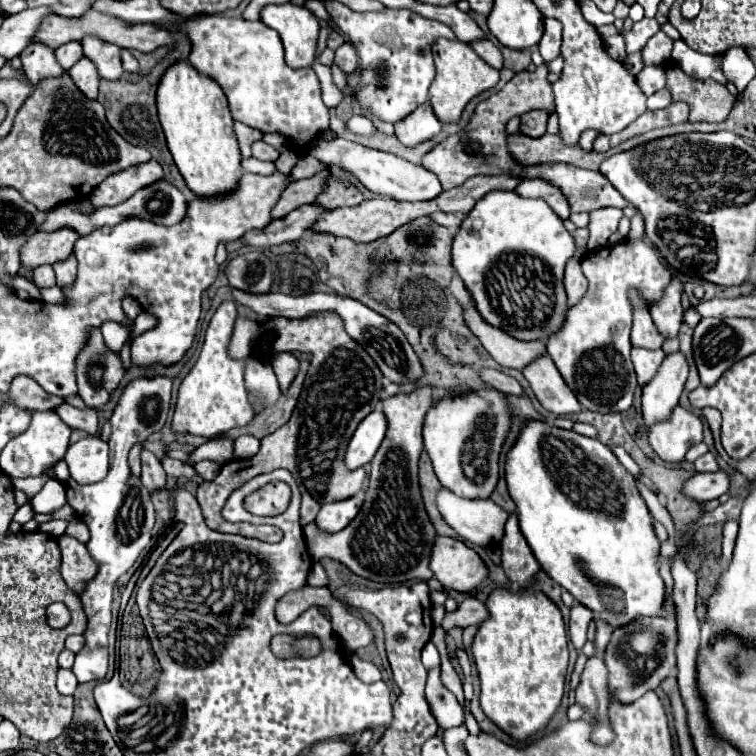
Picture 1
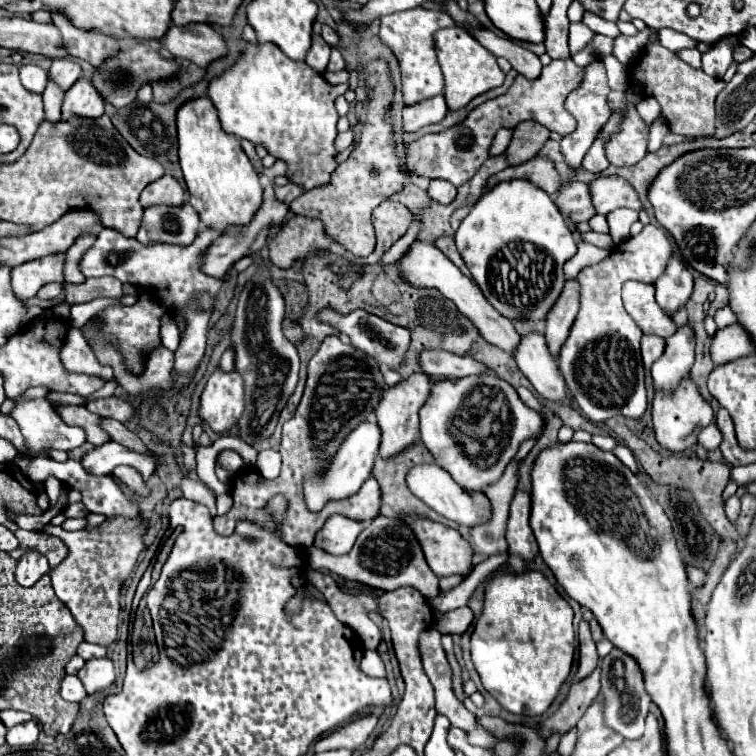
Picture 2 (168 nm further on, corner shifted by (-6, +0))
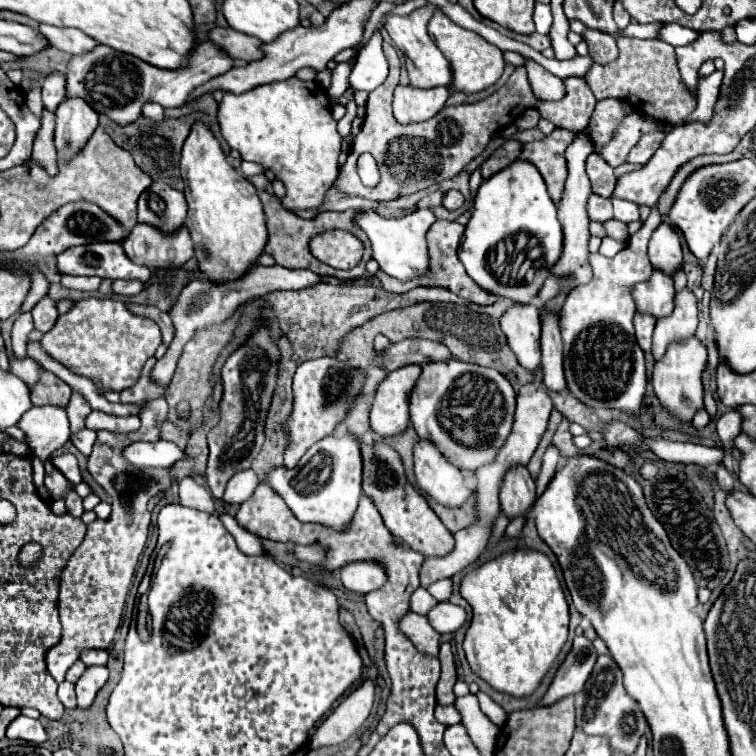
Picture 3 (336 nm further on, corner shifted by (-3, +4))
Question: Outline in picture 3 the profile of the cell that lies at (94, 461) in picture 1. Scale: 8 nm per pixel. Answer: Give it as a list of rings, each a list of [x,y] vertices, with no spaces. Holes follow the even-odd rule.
[[[162,439],[154,441],[154,443],[136,441],[136,443],[130,443],[128,447],[122,449],[122,457],[138,469],[152,469],[152,467],[168,469],[178,459],[184,457],[184,451],[178,449],[176,443],[162,441]]]

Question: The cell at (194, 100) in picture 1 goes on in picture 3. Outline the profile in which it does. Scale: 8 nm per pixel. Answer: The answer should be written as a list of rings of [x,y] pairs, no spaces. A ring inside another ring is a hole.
[[[202,121],[192,125],[190,135],[184,141],[180,171],[188,201],[186,225],[190,227],[194,257],[200,263],[200,271],[212,281],[238,279],[252,263],[258,261],[268,239],[266,215],[256,187],[232,167],[228,155],[220,147],[220,141]]]

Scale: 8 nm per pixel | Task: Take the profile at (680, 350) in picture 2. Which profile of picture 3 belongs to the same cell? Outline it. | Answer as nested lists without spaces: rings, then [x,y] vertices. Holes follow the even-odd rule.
[[[684,289],[674,299],[674,311],[668,319],[660,319],[654,329],[652,341],[652,355],[660,361],[666,355],[670,343],[682,343],[696,333],[698,327],[698,309],[696,297]]]

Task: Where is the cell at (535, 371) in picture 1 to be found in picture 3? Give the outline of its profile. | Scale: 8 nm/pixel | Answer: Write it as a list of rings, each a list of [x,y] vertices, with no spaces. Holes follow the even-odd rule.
[[[534,303],[514,305],[500,317],[500,327],[506,335],[508,347],[516,355],[518,363],[530,373],[538,371],[540,359],[540,321],[538,307]]]

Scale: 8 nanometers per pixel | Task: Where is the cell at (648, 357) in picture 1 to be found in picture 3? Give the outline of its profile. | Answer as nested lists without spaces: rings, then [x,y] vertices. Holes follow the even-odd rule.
[[[640,313],[634,315],[636,339],[638,339],[638,345],[642,347],[642,351],[650,351],[650,347],[652,347],[654,325],[656,325],[656,319],[652,319],[650,315],[640,315]]]

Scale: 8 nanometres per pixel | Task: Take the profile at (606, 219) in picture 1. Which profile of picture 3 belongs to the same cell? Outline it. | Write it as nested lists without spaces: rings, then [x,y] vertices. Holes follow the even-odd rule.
[[[614,199],[612,205],[614,205],[614,219],[618,219],[622,223],[630,223],[630,221],[638,221],[640,219],[638,205],[636,203],[628,203],[628,201],[622,201],[622,199]]]

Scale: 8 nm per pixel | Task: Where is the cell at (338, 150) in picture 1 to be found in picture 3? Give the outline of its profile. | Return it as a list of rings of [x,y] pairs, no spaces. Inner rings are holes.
[[[450,189],[450,191],[446,191],[446,193],[444,193],[442,205],[444,205],[446,209],[458,209],[458,207],[462,207],[462,203],[464,203],[464,197],[462,197],[462,193],[460,193],[460,191]]]

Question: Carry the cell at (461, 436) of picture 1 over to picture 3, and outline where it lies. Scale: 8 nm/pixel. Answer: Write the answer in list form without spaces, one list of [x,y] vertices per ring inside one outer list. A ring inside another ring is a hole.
[[[458,359],[424,365],[410,395],[410,421],[418,437],[434,443],[448,463],[464,471],[476,471],[496,459],[512,431],[514,409],[516,393],[502,373]]]

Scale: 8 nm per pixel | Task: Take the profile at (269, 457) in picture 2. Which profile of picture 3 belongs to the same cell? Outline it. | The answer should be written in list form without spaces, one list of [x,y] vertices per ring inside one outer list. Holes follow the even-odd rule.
[[[354,433],[330,435],[314,443],[294,469],[270,467],[264,481],[284,497],[292,513],[306,523],[322,523],[332,529],[344,529],[352,519],[362,495],[362,453],[360,439]]]

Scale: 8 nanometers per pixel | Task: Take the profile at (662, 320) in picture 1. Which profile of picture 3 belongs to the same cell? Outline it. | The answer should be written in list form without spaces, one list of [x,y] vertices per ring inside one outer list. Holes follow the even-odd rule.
[[[660,223],[660,227],[652,233],[652,239],[648,245],[648,257],[650,257],[650,263],[654,269],[658,269],[670,277],[682,267],[682,263],[684,263],[682,245],[680,245],[680,237],[672,225]]]

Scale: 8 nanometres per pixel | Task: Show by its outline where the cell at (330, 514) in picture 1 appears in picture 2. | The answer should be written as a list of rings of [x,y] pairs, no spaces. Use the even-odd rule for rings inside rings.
[[[331,515],[325,527],[315,537],[315,547],[331,553],[331,555],[345,555],[351,551],[363,523],[355,523],[345,519],[343,515]]]

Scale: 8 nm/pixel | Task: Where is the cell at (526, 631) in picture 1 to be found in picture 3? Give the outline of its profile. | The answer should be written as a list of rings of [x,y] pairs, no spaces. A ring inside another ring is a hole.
[[[538,551],[504,553],[470,571],[460,583],[460,595],[472,607],[472,623],[464,637],[464,651],[470,669],[500,693],[530,697],[550,671],[568,639],[568,603],[550,559]]]

